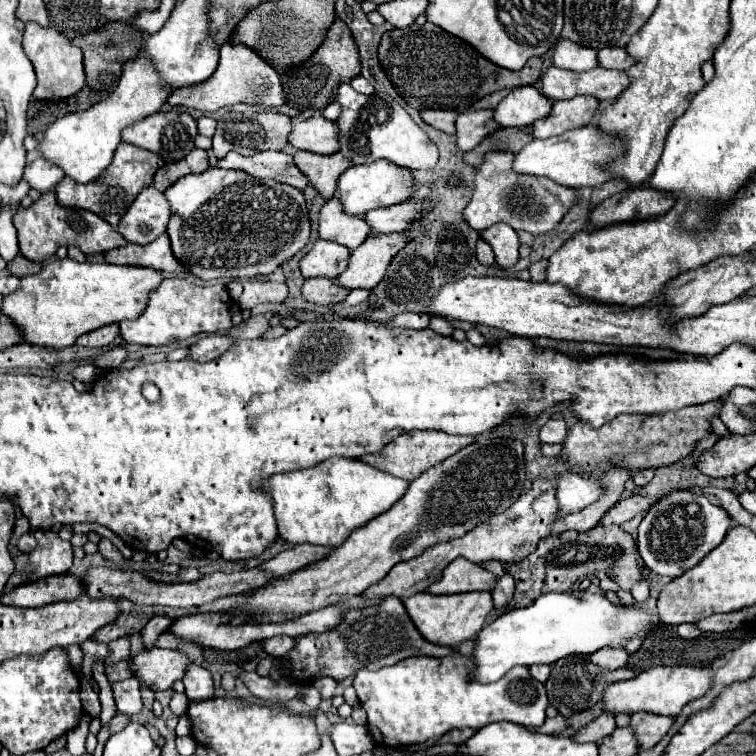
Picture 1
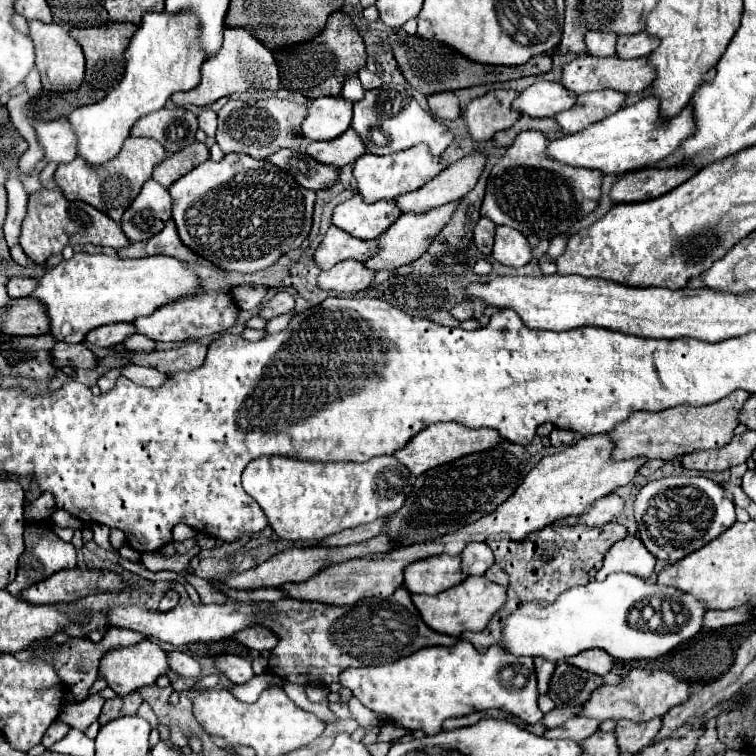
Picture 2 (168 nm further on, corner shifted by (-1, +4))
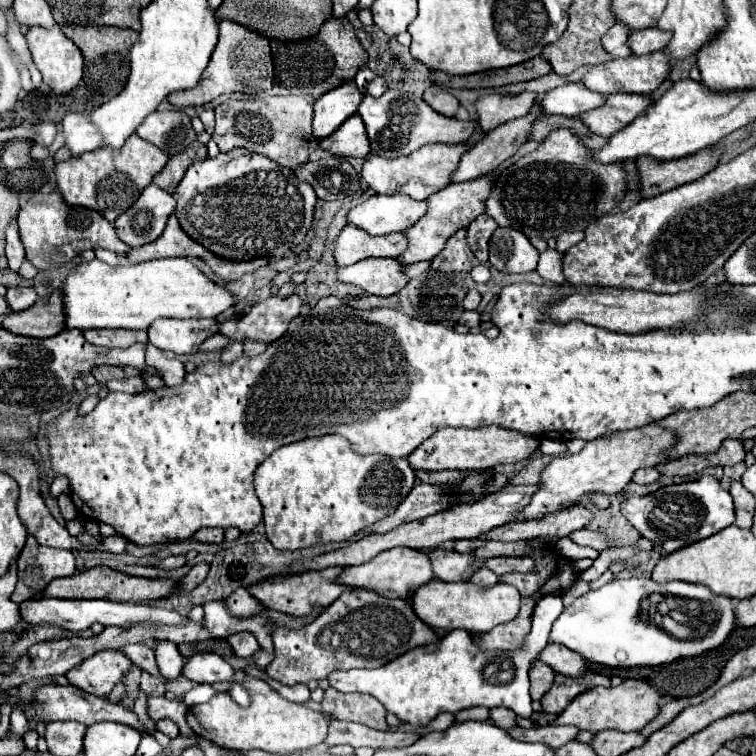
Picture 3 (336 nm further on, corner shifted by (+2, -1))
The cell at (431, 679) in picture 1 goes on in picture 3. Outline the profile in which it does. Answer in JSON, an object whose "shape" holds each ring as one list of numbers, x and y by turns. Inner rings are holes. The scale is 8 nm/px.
{"shape":[[542,597,535,606,531,631,524,643,514,651,492,651,482,653,470,639,468,631,450,631,436,645,426,645,404,653,396,661,382,665,380,669,350,669,334,671,328,681,342,693,368,693,376,697,388,713,394,713,402,723,426,727,440,713,458,713,470,707,506,707,518,717,532,715,532,699,528,693,528,671,530,663,538,659,540,651,548,645,548,633,552,621,562,613,562,597]]}

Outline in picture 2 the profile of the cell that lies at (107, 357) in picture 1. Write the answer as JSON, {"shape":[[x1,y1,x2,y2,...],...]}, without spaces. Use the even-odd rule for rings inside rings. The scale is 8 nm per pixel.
{"shape":[[135,334,135,336,131,336,131,340,125,340,123,344,125,344,125,348,137,350,137,352,141,352,141,350,145,350,145,352,157,350,157,348,155,348,155,342,153,342,151,338,143,336,143,334]]}

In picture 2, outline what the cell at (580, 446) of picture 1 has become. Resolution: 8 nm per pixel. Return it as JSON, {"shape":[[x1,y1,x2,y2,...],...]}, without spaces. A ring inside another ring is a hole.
{"shape":[[735,390,727,398,701,408,675,406,661,412,633,412,629,420,625,420,623,424,619,424,615,430,609,432,609,436,615,440,613,458,627,460,635,456,645,456,645,458,675,460,695,450,721,448,733,438,733,430,739,424,739,412,749,396,751,394,745,390]]}

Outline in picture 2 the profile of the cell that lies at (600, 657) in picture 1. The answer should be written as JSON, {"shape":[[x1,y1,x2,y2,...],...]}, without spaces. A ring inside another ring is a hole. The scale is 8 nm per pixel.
{"shape":[[595,648,595,650,585,650,585,652,577,654,577,656,573,656,571,660,567,660,567,664,573,664,573,666,577,666,581,670,603,676,613,668,613,658,607,656,603,650]]}

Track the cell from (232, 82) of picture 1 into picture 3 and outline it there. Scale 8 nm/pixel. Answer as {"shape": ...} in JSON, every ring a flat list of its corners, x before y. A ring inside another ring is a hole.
{"shape":[[222,21,220,23,220,37,218,37,218,43,216,43,216,49,212,53,212,59,210,59,210,65,206,67,200,83,194,87,194,89,188,89,188,91,176,91,172,95,168,95,168,101,176,107,198,107,198,105,206,105,210,101,214,101,216,97,220,95,226,95,226,93,244,93,244,85,240,85,240,81,236,81,236,73,232,73,232,45,236,45,236,41,240,41,240,37,252,37,252,41,256,41,256,33,234,23,234,21]]}

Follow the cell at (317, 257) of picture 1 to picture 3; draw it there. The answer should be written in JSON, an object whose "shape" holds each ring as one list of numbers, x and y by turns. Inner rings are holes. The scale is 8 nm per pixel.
{"shape":[[346,225,334,241,334,261,338,267,346,267,368,257,396,257,404,249,404,233,374,237,362,229,356,229,354,225]]}

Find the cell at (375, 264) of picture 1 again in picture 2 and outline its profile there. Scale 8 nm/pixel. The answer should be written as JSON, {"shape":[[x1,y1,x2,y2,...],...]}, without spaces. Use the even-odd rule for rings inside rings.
{"shape":[[453,200,449,204,431,208,429,212,423,212,423,214,413,214,413,212,401,214,399,220,395,224,391,224,391,228,387,228,387,232,383,232,383,236,377,238,377,244,381,246,381,250,377,256,369,258,365,262,365,266,371,270,389,270,389,268,399,268,399,266,415,262,417,258,423,256,423,252,427,252,427,248,431,246,435,236,443,230,447,220,451,220,457,206,459,206,459,200]]}

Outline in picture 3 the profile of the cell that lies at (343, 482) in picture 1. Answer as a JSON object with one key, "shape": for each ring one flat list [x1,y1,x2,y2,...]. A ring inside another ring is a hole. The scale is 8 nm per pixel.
{"shape":[[310,437,284,445,266,457,254,473,256,497,264,507,264,525,276,549,304,549,316,543,348,541,354,533,394,513,414,487,416,473,406,459,356,455,344,437]]}

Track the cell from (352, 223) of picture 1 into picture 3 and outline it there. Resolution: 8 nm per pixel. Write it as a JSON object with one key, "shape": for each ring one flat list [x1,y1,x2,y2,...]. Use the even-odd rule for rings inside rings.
{"shape":[[372,195,352,207,346,221,370,235,388,235,404,231,426,213,424,201,414,201,406,195]]}

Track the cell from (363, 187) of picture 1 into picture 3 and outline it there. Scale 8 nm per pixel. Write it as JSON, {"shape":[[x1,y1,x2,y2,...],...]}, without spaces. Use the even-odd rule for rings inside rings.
{"shape":[[424,145,408,157,400,159,384,159,384,157,368,157,362,167,362,179,366,185,380,195,410,195,412,199,424,201,432,193,444,189,450,183,450,173,456,169,466,145]]}

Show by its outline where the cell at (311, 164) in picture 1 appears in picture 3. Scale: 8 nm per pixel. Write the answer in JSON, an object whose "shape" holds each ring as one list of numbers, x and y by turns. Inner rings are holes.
{"shape":[[358,115,346,119,332,135,322,139,320,147,336,157,366,157,370,153,366,129]]}

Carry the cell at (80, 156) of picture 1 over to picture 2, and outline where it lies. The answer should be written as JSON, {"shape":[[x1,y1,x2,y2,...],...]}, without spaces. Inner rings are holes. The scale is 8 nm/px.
{"shape":[[149,12,143,16,125,52,125,76,119,86,97,104,71,112,69,122,79,136,79,156,89,164,103,164,115,158,133,124,155,110,161,110,175,92,191,90,201,82,205,52,199,44,199,18,193,12]]}

